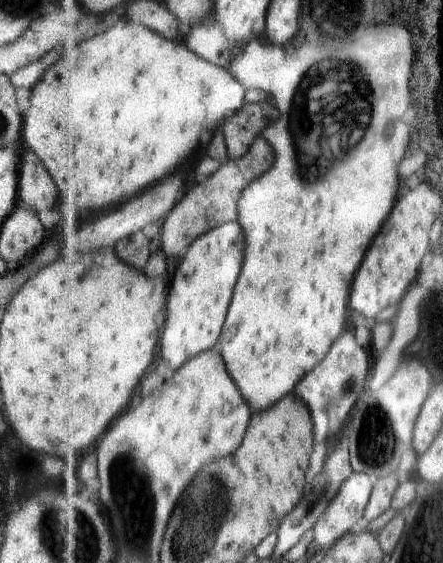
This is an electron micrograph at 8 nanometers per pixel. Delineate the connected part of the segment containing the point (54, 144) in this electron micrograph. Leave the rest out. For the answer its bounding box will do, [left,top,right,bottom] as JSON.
[22,19,248,209]

